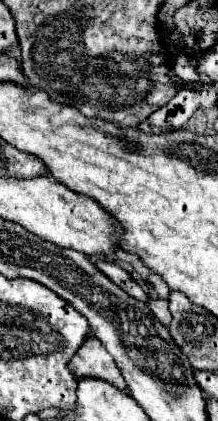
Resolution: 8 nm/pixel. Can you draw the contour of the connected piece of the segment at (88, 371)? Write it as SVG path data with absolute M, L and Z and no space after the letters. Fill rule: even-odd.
M90 336L82 344L82 348L74 354L74 358L70 360L70 372L78 378L106 380L106 382L114 384L116 388L128 392L128 386L126 386L122 374L118 374L118 366L114 362L114 358L110 358L110 354L102 346L102 342L98 342L98 338L94 338L94 336Z

